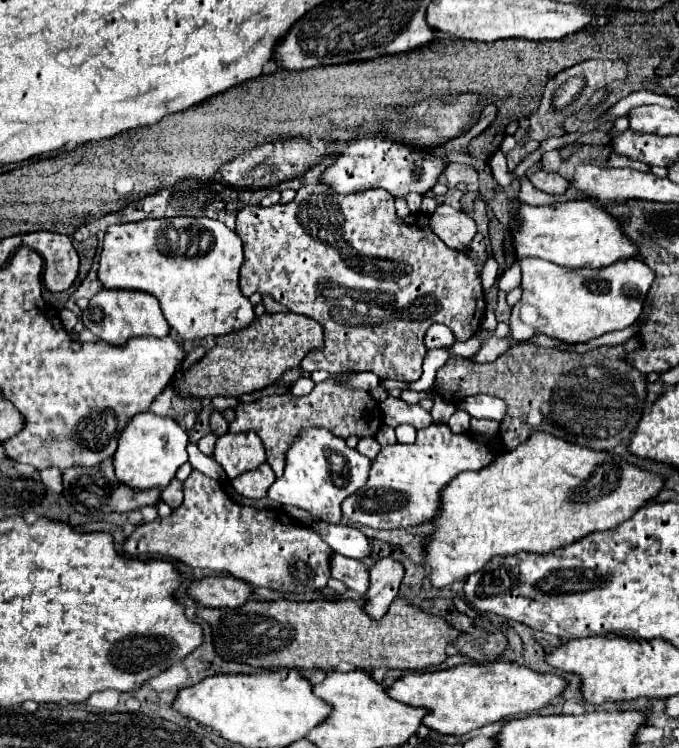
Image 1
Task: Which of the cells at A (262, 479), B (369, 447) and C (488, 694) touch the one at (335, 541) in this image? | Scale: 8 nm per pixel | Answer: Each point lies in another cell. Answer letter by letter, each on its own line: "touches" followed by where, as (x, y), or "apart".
A: apart
B: apart
C: apart

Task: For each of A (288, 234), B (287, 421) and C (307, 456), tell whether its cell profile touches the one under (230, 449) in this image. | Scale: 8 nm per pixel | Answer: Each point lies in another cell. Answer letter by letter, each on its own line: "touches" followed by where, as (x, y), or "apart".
A: apart
B: touches (257, 436)
C: apart

